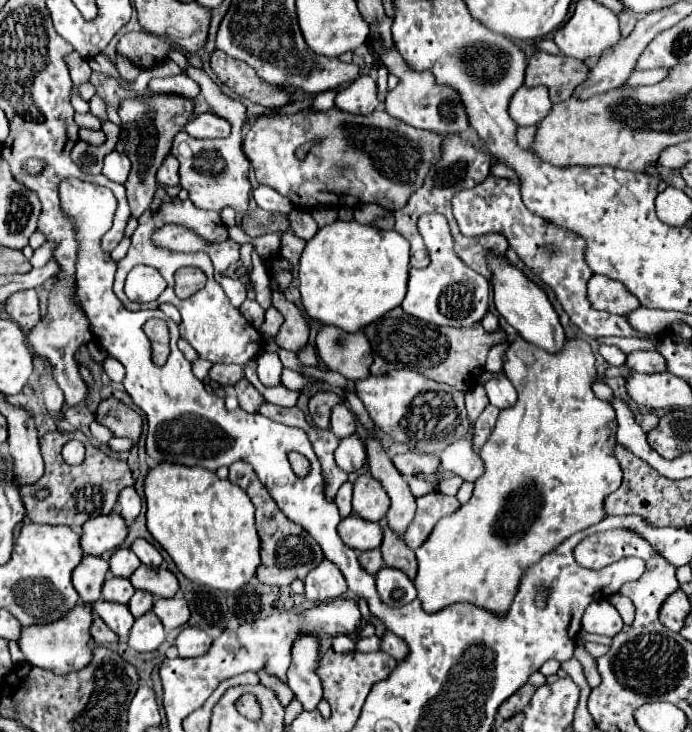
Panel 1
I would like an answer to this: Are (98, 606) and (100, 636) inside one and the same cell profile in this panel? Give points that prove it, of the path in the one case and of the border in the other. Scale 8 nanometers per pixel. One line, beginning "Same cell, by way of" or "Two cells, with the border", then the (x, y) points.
Two cells, with the border (94, 616), (99, 616), (102, 622), (105, 622), (105, 625), (111, 631), (114, 631), (114, 634), (119, 636), (119, 641)

